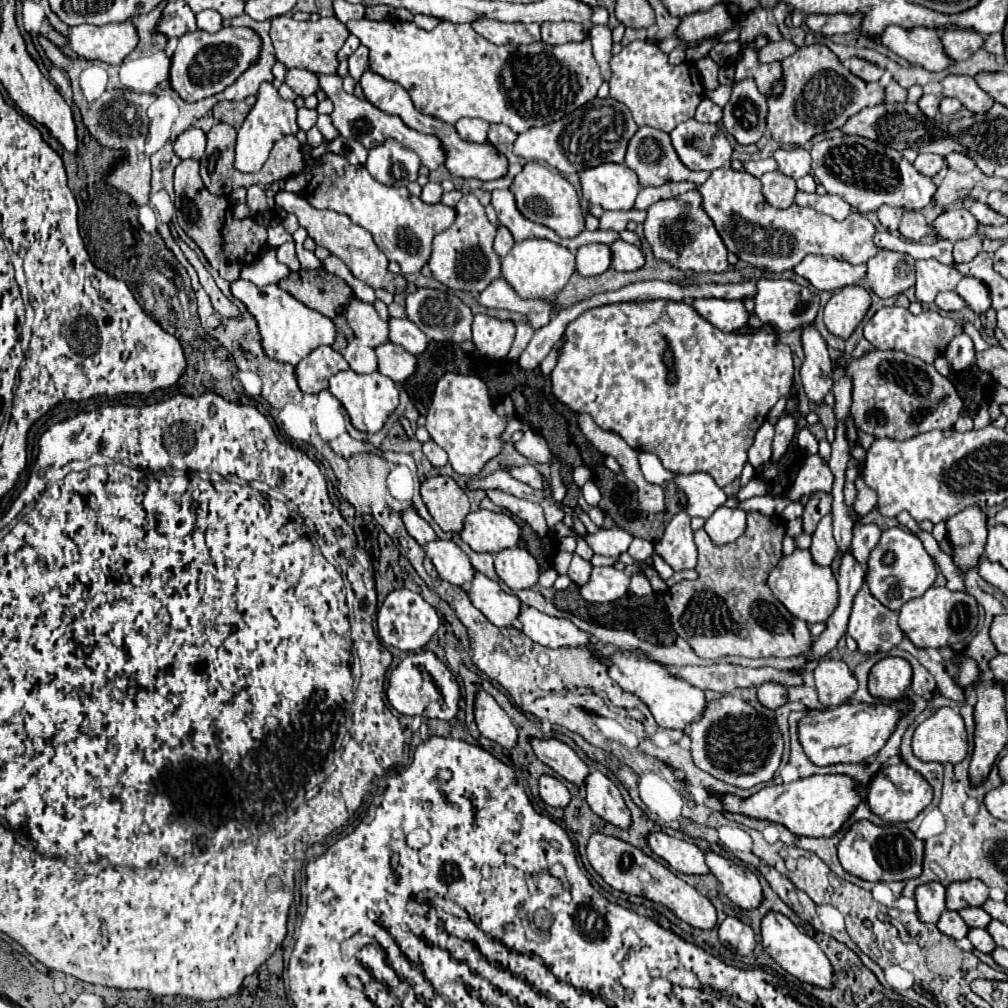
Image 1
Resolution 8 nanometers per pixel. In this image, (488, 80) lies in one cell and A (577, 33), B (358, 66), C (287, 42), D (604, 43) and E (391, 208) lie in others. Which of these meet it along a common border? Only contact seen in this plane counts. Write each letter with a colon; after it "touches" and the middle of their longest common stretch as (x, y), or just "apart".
A: touches (564, 42)
B: touches (368, 54)
C: touches (345, 29)
D: touches (595, 59)
E: apart

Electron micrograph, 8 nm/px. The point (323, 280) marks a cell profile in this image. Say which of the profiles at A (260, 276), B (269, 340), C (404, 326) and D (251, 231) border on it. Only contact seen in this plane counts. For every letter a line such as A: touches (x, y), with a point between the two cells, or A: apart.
A: touches (283, 277)
B: touches (303, 302)
C: apart
D: apart

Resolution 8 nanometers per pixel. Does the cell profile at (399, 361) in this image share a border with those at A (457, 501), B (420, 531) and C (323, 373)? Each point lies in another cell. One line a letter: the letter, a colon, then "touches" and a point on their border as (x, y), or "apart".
A: apart
B: apart
C: apart

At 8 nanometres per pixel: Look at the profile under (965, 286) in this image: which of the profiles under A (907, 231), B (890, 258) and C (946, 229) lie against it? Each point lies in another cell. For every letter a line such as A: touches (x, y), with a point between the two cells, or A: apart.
A: apart
B: apart
C: apart

